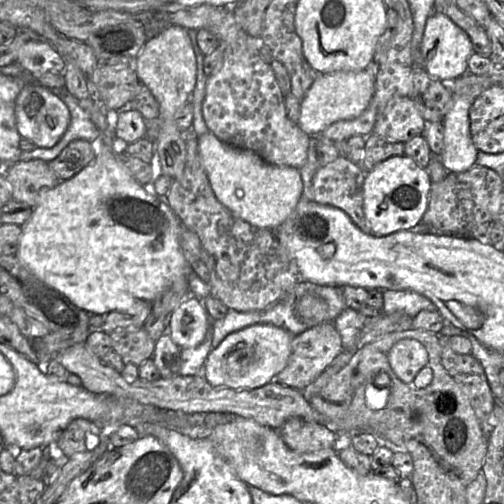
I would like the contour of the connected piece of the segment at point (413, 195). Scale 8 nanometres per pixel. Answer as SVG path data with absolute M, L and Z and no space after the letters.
M406 155L391 156L366 172L363 180L363 212L371 233L376 236L385 236L400 230L410 231L410 228L421 223L422 215L428 206L431 183L426 169Z

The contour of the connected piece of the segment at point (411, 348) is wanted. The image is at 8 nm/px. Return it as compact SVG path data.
M403 339L392 347L388 359L395 375L401 381L410 383L427 365L428 353L418 341Z

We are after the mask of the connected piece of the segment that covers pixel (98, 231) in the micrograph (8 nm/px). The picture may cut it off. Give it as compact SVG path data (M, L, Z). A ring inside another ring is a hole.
M103 139L101 140L101 145L99 147L99 154L94 158L94 160L86 166L83 170L81 170L78 174L76 174L74 177L61 181L57 186L46 190L45 192L40 192L39 202L37 206L31 207L33 208L32 215L30 218L21 225L21 236L19 239L19 245L18 250L15 256L19 259L19 261L31 272L33 273L37 278L39 278L41 281L43 281L47 286L50 288L58 291L62 295L64 295L66 298L68 298L74 305L79 307L80 309L86 311L89 314L108 314L113 311L125 311L131 307L133 307L138 302L153 302L155 298L161 294L166 288L169 287L169 285L179 276L182 275L188 275L189 280L189 273L190 273L190 266L188 264L188 261L181 249L180 245L180 231L182 228L182 223L180 219L177 217L177 215L174 213L174 211L171 209L171 207L168 205L165 198L161 198L157 196L153 191L151 191L151 188L149 186L144 186L140 184L129 172L126 171L126 169L123 167L120 161L117 160L115 153L113 151L113 148L109 146L106 141Z

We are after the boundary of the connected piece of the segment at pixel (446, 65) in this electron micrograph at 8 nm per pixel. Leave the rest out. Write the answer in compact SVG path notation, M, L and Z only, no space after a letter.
M433 11L427 19L421 44L422 67L426 72L435 79L450 83L468 71L468 61L473 53L476 52L469 35L445 14Z

